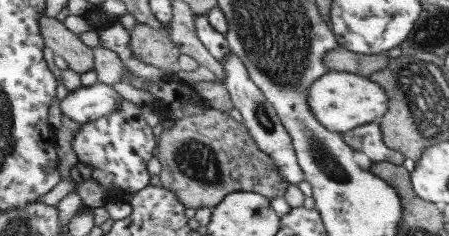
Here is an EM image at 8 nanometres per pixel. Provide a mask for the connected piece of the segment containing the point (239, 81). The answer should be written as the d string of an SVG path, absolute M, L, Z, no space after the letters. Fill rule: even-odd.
M231 51L228 57L224 59L223 64L224 70L226 70L224 85L227 88L233 105L240 111L243 123L250 129L252 137L256 139L256 145L274 159L276 167L280 169L280 173L284 175L284 180L288 184L295 185L305 181L305 173L302 167L300 167L291 134L286 129L284 123L282 123L276 107L268 101L264 91L250 77L248 67L244 65L244 61Z

